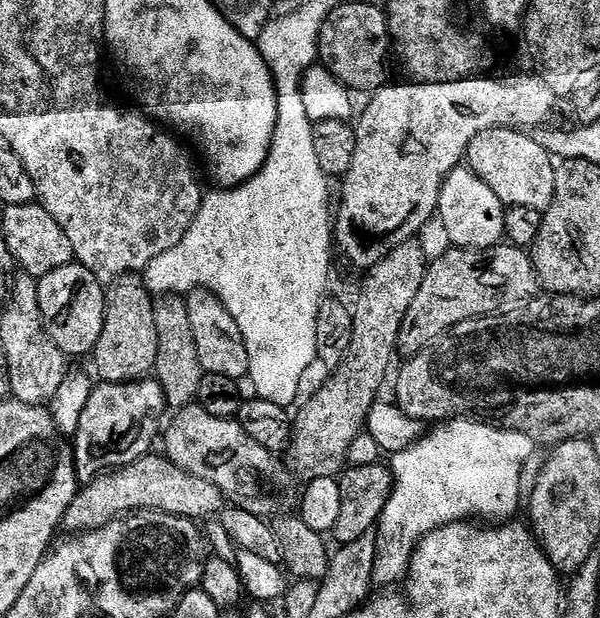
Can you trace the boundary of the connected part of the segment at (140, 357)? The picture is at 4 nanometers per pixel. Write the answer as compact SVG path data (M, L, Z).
M137 274L114 280L105 288L106 316L100 341L94 347L92 360L98 379L104 383L132 383L149 376L154 370L158 342L154 324L154 299Z

